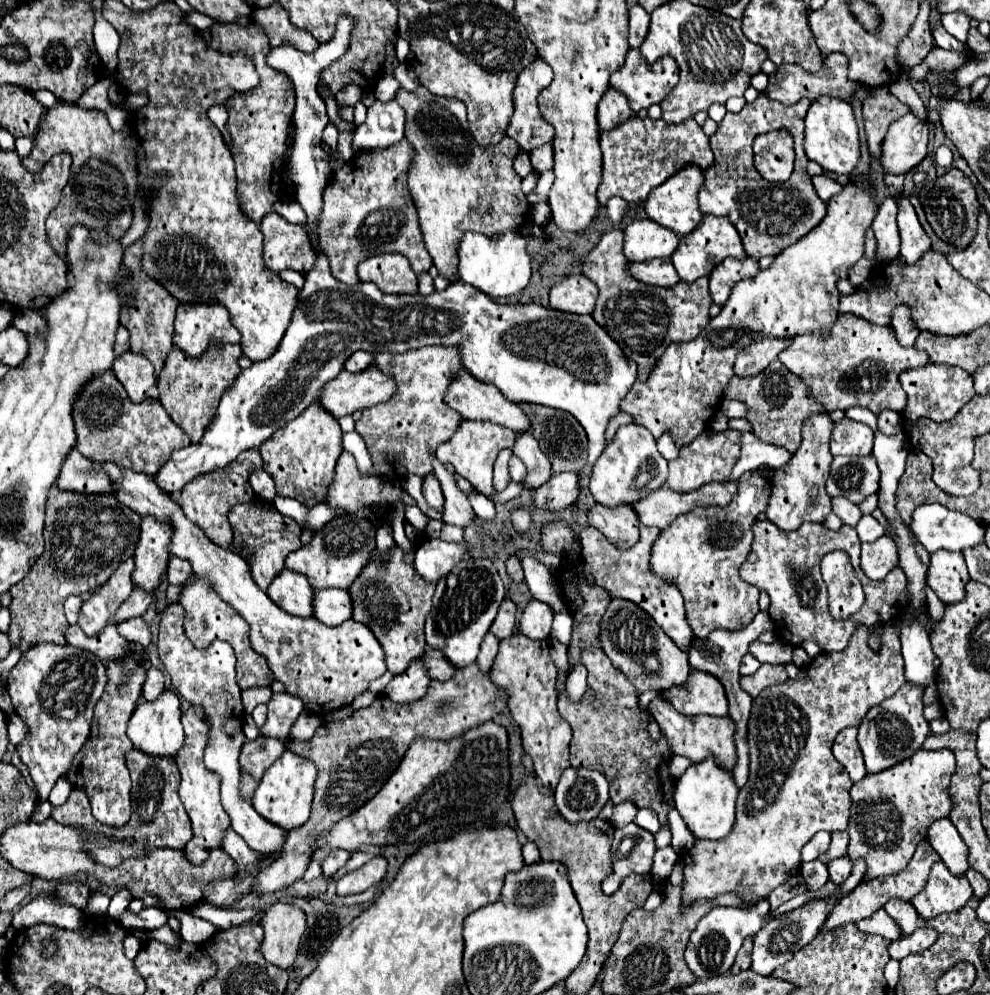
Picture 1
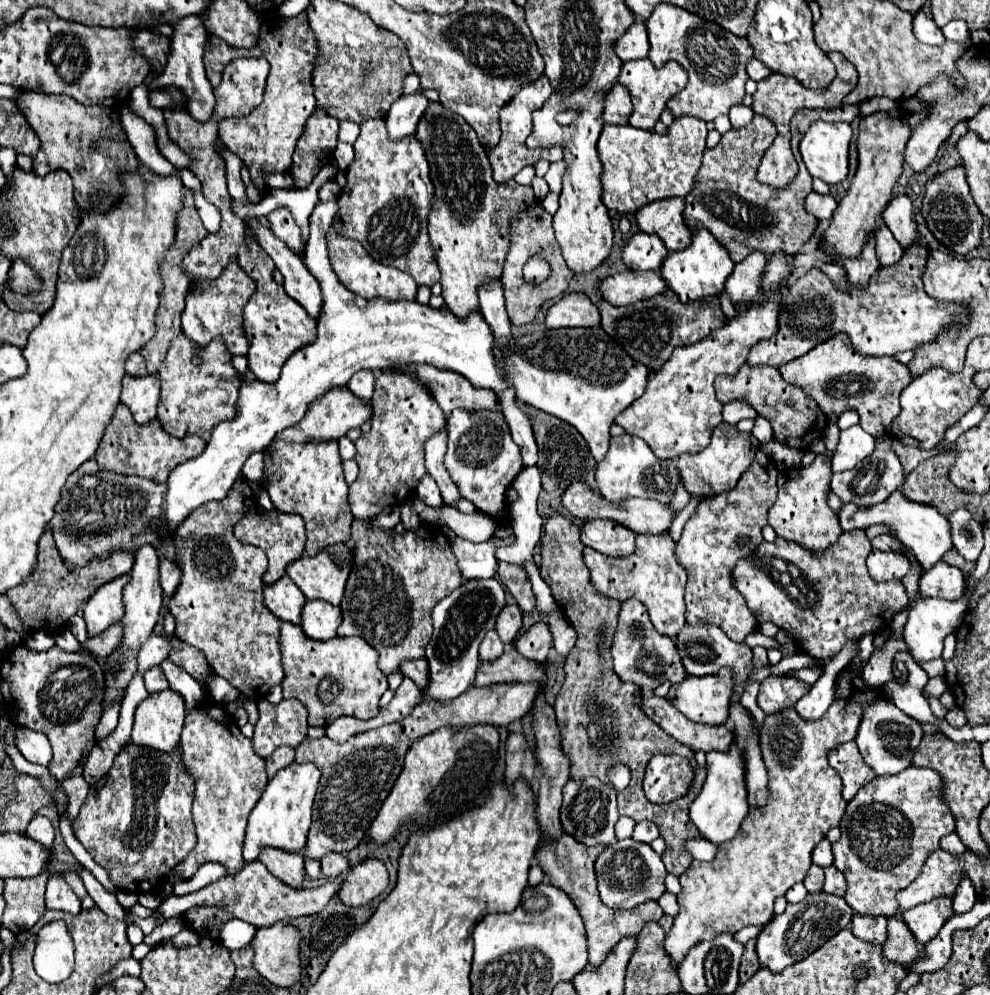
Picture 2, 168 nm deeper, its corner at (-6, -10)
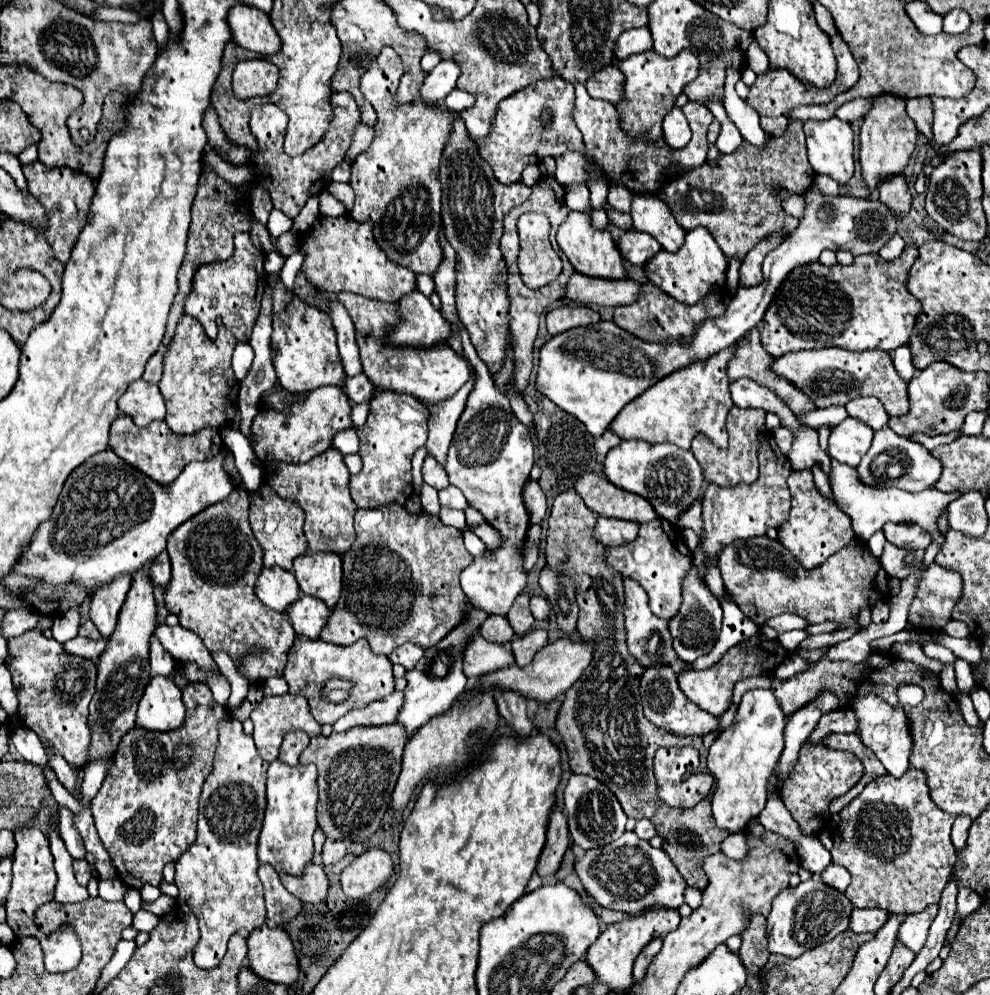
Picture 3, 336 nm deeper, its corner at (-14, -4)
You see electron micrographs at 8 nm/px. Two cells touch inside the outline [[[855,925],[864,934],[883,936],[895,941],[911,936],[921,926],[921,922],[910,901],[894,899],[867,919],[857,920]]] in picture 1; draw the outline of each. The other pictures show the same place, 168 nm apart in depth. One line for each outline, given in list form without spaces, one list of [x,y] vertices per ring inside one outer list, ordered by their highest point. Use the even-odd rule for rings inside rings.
[[[890,900],[883,909],[887,912],[887,916],[895,920],[897,927],[900,927],[902,938],[911,936],[921,926],[916,909],[910,905],[910,901]]]
[[[879,908],[865,920],[857,920],[855,925],[864,934],[883,936],[890,941],[902,938],[900,927],[897,927],[894,919],[887,916],[887,912],[883,908]]]

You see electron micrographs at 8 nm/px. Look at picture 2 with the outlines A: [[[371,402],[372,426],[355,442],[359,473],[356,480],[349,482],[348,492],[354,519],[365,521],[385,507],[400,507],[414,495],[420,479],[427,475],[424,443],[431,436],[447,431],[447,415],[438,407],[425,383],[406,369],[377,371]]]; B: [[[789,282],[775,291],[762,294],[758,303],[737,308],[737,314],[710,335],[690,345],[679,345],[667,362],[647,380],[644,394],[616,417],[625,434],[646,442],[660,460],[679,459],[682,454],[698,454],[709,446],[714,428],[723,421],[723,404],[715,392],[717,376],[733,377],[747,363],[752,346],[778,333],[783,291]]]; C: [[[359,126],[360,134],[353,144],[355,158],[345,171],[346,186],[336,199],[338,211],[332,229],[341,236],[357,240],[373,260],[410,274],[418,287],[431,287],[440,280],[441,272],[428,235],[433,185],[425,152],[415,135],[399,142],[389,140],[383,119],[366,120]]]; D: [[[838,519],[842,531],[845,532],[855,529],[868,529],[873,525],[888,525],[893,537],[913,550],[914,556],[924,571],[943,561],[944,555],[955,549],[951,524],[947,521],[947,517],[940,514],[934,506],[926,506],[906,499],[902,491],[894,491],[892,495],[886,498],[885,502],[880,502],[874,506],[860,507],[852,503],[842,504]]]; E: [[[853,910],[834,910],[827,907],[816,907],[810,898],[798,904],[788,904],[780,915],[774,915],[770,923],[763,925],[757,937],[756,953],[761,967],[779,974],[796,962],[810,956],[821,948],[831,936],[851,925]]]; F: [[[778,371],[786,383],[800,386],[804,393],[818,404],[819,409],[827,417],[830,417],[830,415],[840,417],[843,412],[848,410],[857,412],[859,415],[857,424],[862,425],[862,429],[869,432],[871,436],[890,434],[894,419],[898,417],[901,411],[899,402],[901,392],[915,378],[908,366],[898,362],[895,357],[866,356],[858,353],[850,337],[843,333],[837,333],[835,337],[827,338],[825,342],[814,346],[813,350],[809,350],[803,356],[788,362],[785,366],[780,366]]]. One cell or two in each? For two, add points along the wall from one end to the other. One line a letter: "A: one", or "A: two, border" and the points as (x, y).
A: one
B: one
C: one
D: one
E: one
F: one

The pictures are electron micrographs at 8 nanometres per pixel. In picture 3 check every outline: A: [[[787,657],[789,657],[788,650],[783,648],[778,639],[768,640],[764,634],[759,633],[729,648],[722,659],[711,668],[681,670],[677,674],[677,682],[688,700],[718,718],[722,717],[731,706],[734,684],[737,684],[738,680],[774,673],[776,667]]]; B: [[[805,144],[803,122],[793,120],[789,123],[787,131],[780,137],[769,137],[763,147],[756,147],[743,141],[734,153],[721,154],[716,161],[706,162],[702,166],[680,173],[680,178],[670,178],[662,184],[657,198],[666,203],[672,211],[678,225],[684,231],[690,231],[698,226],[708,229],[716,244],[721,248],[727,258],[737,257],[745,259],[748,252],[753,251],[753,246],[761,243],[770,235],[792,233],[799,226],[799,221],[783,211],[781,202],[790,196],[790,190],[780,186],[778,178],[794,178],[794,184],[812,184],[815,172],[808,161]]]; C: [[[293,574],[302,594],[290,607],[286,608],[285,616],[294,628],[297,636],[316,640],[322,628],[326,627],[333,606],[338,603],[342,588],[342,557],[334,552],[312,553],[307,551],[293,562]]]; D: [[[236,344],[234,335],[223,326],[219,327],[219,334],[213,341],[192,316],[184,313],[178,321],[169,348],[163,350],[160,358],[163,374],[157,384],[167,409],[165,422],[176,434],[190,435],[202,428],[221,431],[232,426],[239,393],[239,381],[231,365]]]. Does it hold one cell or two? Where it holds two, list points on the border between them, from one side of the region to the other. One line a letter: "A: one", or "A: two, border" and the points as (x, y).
A: one
B: one
C: two, border (302, 594), (318, 597), (332, 609)
D: one

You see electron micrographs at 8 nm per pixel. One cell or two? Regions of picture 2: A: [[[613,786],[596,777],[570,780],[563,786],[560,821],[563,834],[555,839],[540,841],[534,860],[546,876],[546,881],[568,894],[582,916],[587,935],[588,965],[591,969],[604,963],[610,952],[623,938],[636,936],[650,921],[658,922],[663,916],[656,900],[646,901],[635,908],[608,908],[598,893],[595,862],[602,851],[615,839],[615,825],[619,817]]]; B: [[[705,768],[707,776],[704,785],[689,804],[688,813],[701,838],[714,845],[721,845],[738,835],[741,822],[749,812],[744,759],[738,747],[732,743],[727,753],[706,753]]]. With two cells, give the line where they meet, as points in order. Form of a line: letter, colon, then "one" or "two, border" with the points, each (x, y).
A: two, border (563, 832), (565, 831), (587, 845), (605, 844), (607, 846)
B: one

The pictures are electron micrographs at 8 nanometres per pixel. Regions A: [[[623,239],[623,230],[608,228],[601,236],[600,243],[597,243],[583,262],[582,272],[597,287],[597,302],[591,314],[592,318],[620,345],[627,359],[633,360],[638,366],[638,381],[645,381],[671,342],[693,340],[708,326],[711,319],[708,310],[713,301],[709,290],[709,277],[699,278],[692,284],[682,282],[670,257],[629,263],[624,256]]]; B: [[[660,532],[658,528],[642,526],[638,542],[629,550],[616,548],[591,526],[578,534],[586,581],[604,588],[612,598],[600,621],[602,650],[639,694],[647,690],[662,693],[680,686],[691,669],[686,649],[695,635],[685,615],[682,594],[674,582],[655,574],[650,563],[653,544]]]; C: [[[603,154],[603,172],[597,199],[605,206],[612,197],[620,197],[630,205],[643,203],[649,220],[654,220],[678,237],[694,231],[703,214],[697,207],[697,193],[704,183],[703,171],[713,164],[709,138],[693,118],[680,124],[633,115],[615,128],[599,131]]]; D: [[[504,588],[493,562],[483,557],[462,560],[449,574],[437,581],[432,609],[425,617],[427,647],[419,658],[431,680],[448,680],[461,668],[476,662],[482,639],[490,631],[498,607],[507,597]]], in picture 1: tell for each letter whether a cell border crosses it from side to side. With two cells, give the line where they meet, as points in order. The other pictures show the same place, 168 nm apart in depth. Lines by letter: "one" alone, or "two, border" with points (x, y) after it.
A: two, border (629, 263), (627, 271), (640, 282), (669, 287), (680, 280)
B: two, border (612, 599), (614, 597), (623, 598), (636, 603), (679, 647), (685, 650)
C: two, border (703, 170), (692, 164), (682, 167), (654, 187), (647, 194), (643, 203)
D: two, border (427, 647), (438, 650), (457, 670)

